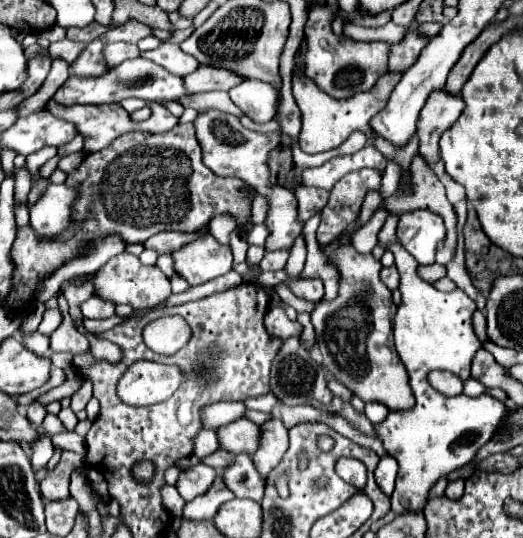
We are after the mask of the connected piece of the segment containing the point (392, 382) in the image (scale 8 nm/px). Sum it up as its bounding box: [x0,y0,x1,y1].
[312,245,414,411]

